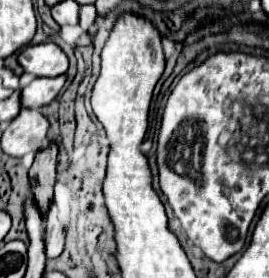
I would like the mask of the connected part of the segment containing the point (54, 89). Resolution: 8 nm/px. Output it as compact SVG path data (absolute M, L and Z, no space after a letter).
M55 76L55 78L35 78L29 86L23 88L21 92L21 106L23 108L43 108L47 104L51 104L57 94L61 92L63 84L65 84L67 76Z

